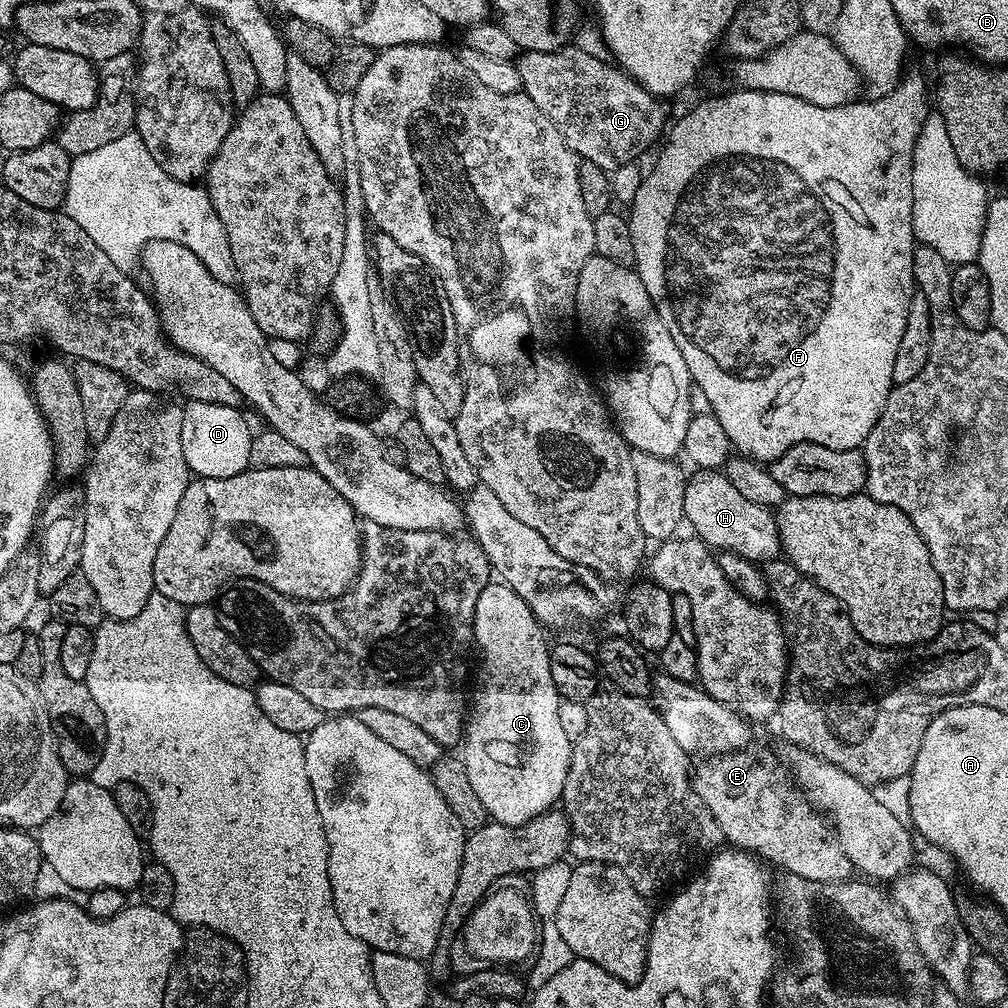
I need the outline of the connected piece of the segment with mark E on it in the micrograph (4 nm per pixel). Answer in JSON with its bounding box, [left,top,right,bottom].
[691,747,854,884]

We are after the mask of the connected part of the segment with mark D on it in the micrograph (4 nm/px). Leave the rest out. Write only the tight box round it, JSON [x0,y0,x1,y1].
[182,400,254,478]

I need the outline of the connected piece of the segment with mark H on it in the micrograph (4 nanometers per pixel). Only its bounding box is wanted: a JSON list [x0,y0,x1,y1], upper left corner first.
[684,470,781,565]

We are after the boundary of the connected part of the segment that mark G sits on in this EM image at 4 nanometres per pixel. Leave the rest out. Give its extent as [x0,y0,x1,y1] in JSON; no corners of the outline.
[515,46,669,174]

